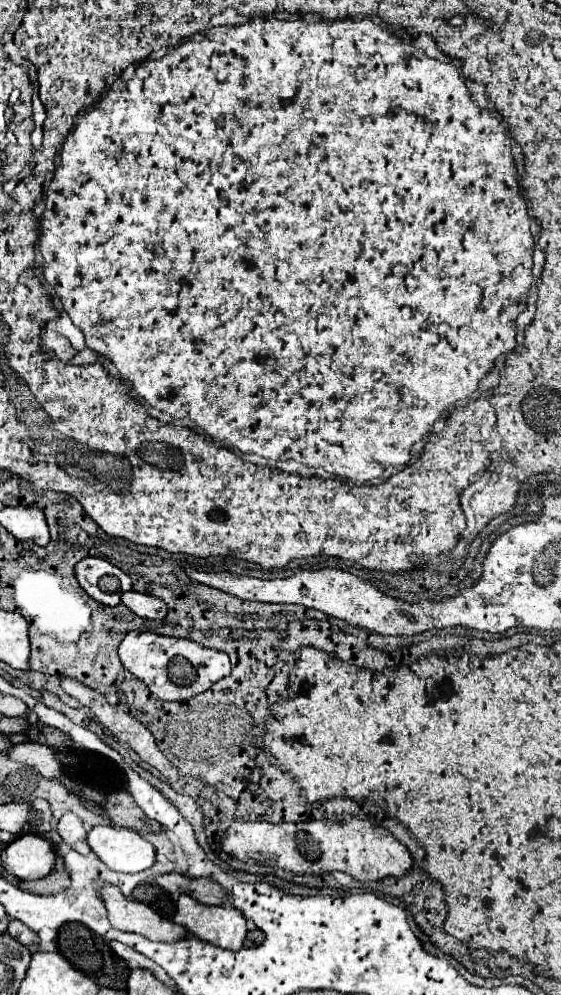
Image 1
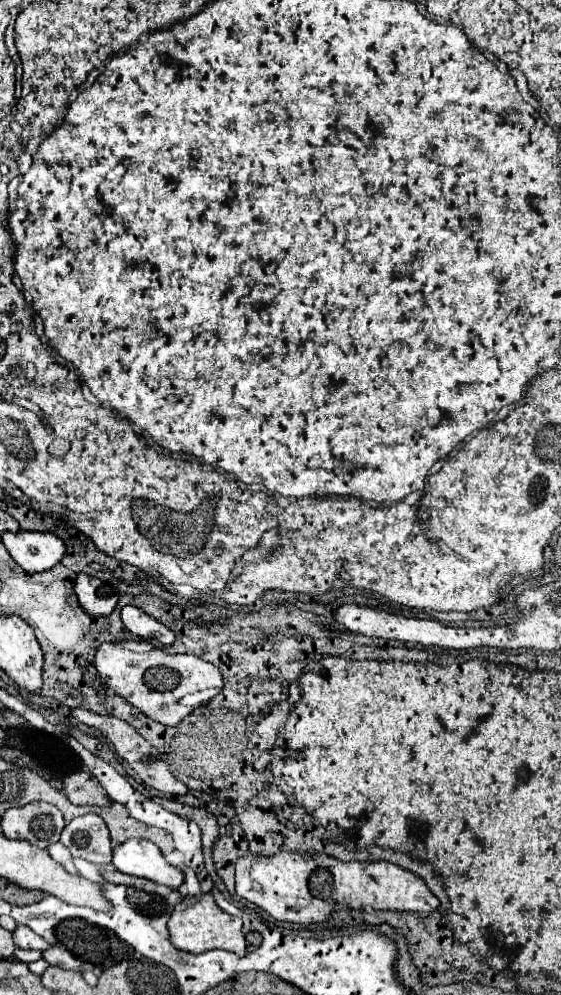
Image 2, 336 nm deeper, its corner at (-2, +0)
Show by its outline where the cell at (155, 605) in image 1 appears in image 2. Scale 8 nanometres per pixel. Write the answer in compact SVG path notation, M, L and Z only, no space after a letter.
M125 606L121 610L121 620L129 632L141 636L143 640L157 640L163 646L171 646L175 640L175 634L165 624L135 606Z

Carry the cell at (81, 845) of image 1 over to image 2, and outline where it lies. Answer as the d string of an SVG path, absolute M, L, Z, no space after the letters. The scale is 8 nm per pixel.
M85 814L71 820L61 832L61 844L77 858L85 858L93 864L111 862L111 836L101 816Z

